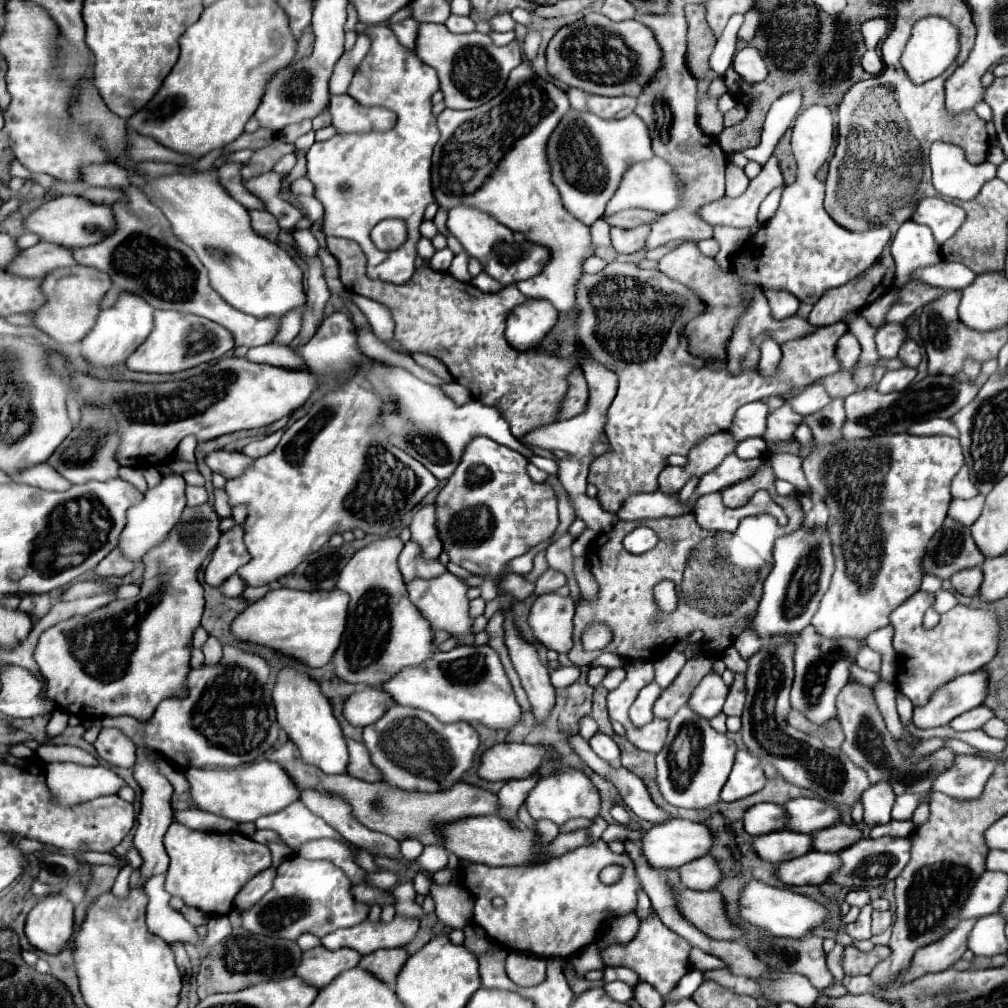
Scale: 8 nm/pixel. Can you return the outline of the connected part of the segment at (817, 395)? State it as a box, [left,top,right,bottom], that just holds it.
[788,384,830,416]

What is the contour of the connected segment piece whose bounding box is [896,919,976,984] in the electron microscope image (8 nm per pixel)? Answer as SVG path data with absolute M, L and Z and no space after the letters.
M976 919L962 920L956 930L946 934L946 938L918 948L914 958L910 960L910 966L902 974L898 974L896 982L910 982L928 972L942 972L952 968L954 962L960 960L966 952L966 938L970 934L970 926L974 926L975 922Z

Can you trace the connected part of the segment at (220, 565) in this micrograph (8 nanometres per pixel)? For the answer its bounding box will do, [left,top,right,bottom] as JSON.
[204,524,250,586]

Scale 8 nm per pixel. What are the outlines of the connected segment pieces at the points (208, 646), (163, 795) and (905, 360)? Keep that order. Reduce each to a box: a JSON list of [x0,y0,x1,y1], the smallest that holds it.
[[202,636,222,664],[132,746,174,882],[898,340,922,368]]

